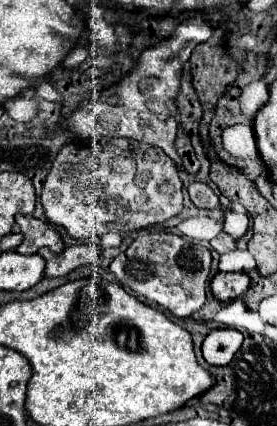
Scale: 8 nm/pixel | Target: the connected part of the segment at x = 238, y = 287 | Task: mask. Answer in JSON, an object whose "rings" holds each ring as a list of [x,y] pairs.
{"rings":[[[217,272],[211,280],[211,292],[215,298],[227,302],[243,296],[251,278],[245,272]]]}

